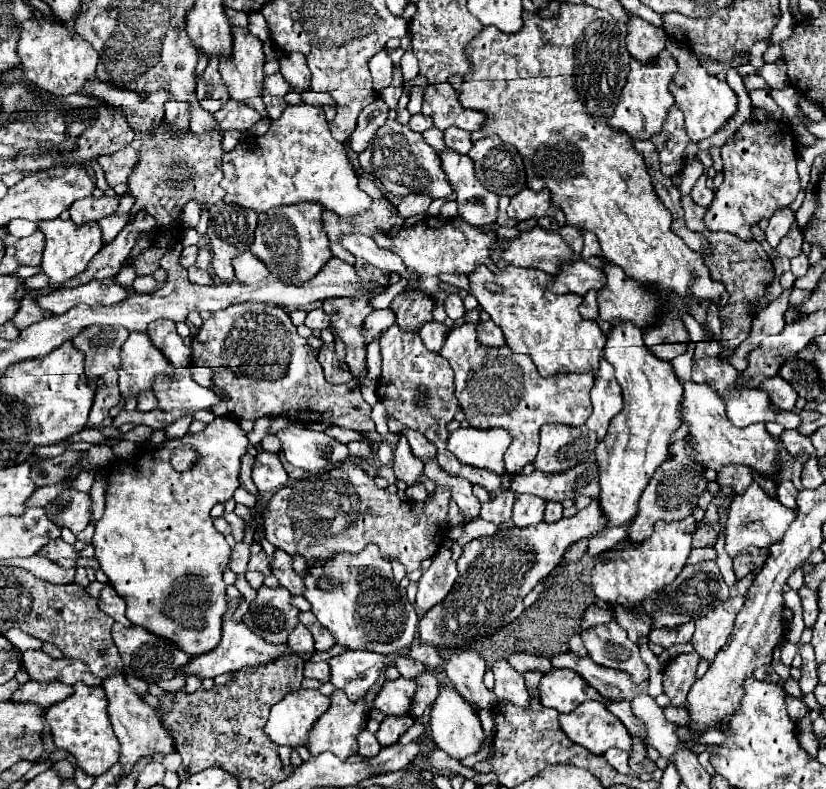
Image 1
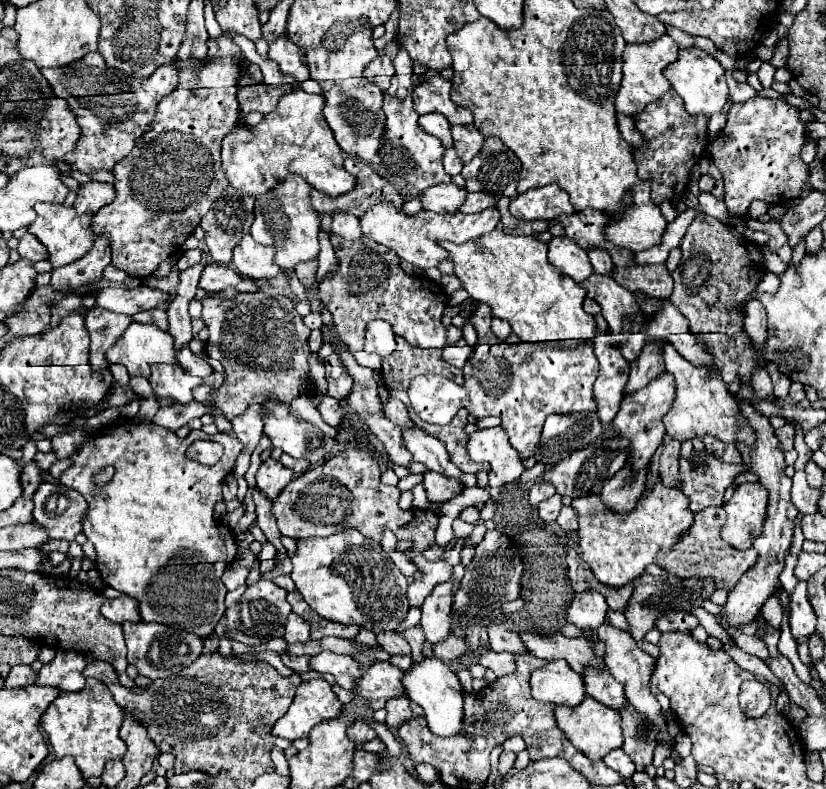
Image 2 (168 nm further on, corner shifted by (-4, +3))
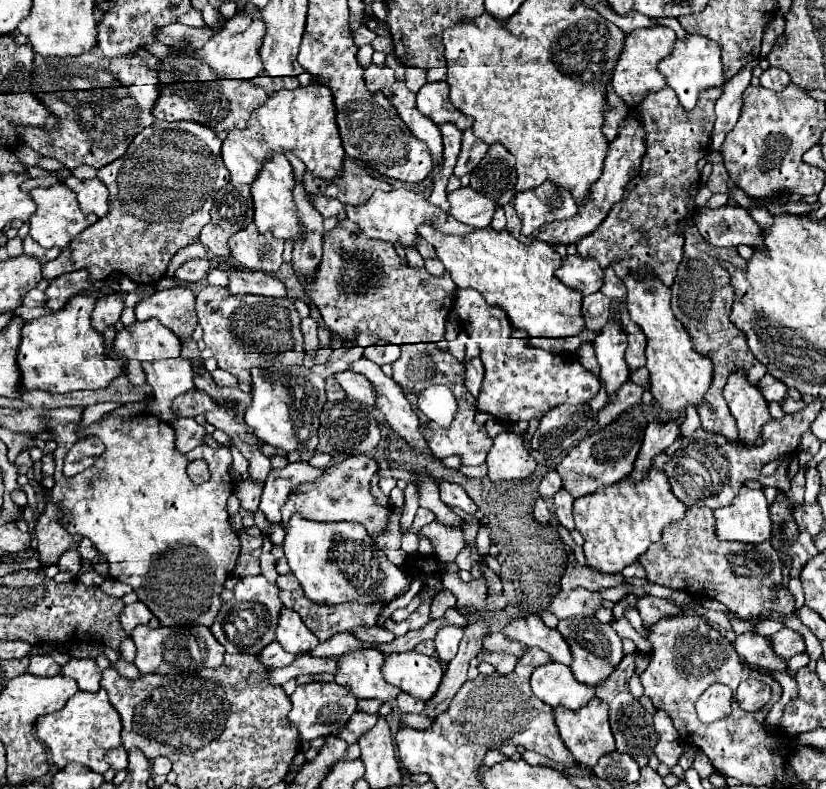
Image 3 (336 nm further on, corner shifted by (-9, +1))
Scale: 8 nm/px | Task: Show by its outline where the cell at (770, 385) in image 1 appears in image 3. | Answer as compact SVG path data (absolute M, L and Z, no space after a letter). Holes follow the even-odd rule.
M765 374L759 380L759 390L763 392L767 402L783 402L787 396L787 386L783 382L779 382L777 378L773 378L771 374Z

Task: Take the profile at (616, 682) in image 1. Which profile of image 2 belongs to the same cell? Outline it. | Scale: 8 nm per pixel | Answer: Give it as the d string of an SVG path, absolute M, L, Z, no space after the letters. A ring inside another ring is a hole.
M524 632L520 634L520 638L536 658L544 658L548 662L564 658L578 674L582 674L588 666L600 668L602 672L608 670L602 662L604 658L594 652L594 642L588 638L566 638L562 634L542 638L536 632Z

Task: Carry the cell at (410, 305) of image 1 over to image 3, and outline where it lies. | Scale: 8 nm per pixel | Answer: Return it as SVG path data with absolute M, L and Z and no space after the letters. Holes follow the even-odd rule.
M339 222L323 236L323 258L313 282L301 282L327 328L345 340L355 340L355 344L363 348L379 340L397 345L441 340L447 314L457 294L449 272L431 276L425 268L413 268L401 260L393 246L385 246L389 242L377 240L363 252L367 256L355 258L355 238L367 236L353 222ZM371 252L375 252L377 258L371 258Z

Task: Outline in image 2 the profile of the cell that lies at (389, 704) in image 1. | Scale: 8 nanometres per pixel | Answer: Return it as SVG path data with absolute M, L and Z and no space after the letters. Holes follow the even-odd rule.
M376 662L362 676L360 684L356 686L356 692L366 700L400 698L406 694L402 678L404 678L404 670L400 670L388 662Z

